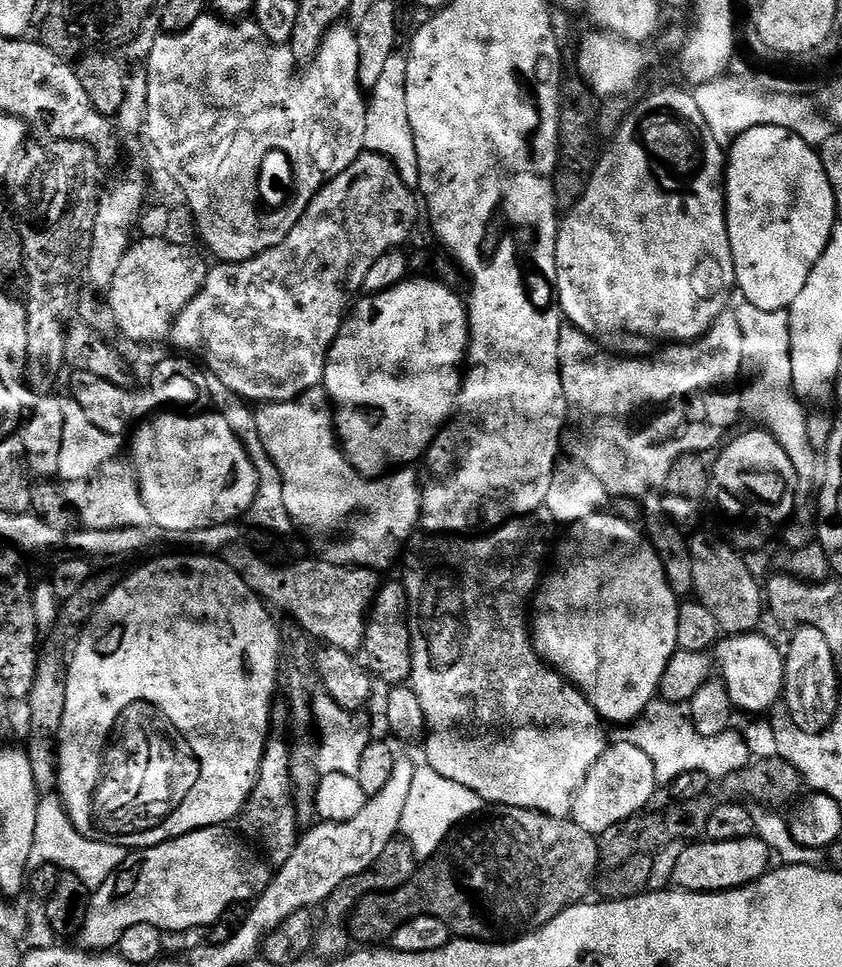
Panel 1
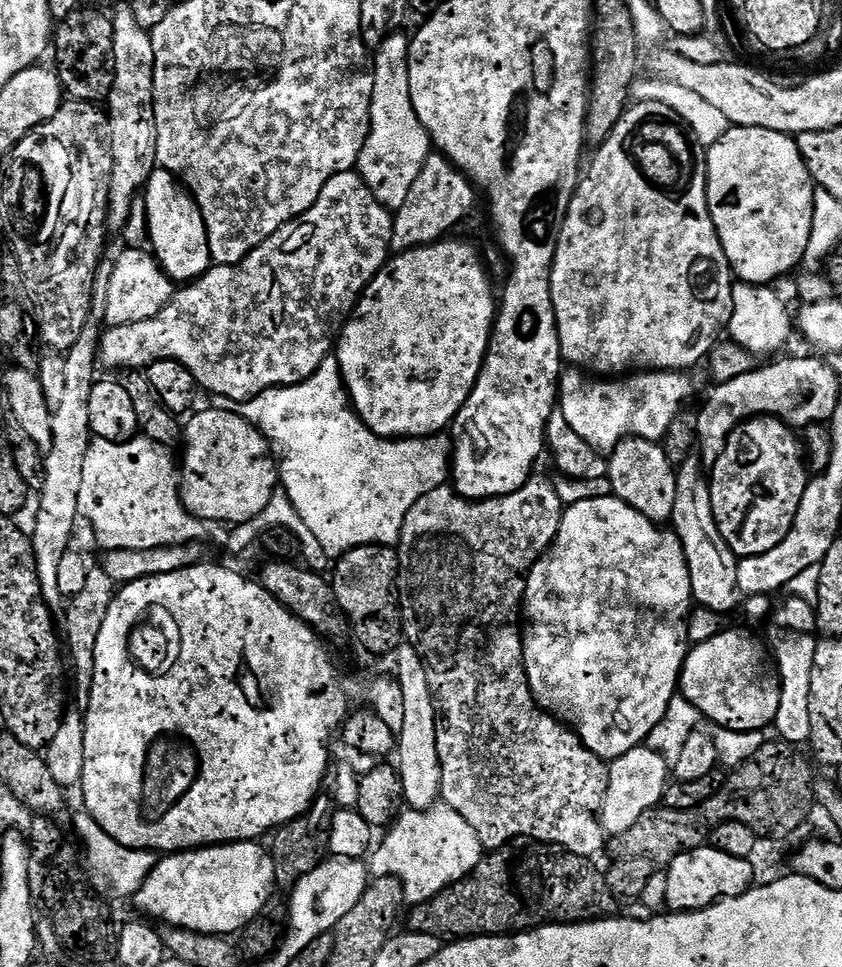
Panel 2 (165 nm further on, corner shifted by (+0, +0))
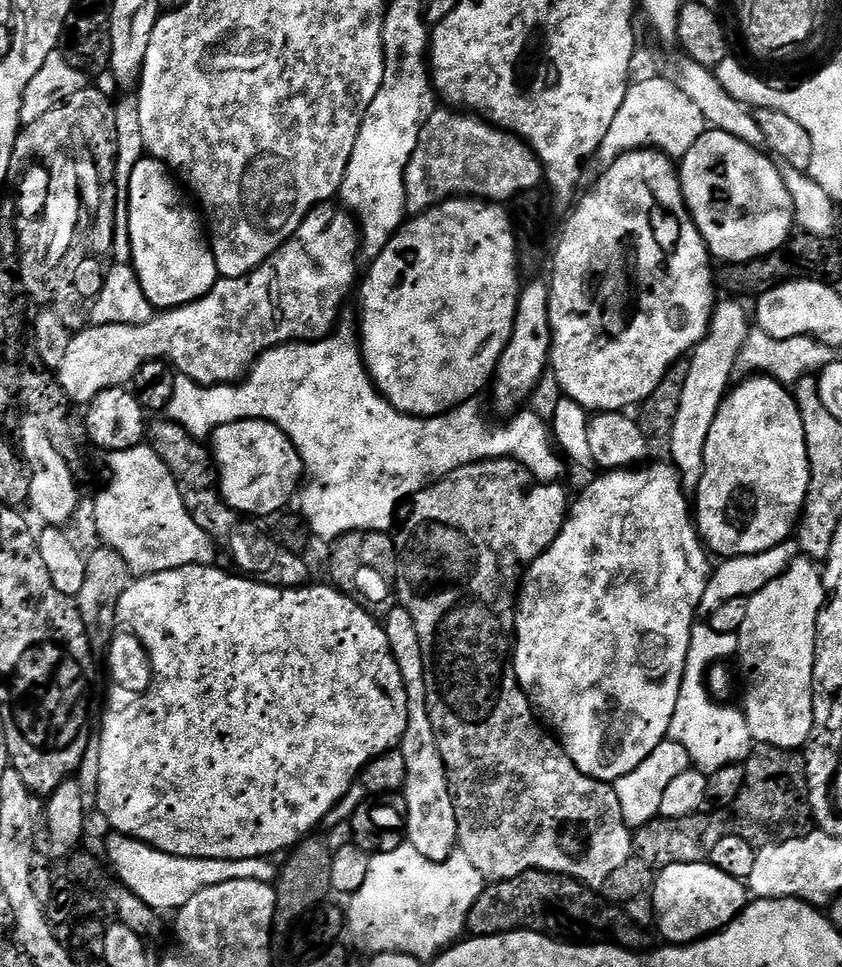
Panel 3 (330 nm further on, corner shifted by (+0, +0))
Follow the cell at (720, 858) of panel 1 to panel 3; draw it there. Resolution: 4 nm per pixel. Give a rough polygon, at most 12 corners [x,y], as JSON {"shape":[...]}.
{"shape":[[711,862],[659,869],[655,927],[672,946],[728,927],[745,881]]}

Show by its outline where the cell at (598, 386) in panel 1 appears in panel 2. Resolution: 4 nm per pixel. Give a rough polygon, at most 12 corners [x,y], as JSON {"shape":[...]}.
{"shape":[[568,370],[558,410],[601,454],[663,441],[696,384],[687,371],[623,378]]}

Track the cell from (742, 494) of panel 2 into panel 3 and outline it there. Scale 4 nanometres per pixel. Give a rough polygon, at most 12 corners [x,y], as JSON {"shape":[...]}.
{"shape":[[741,379],[706,434],[709,553],[761,556],[810,486],[795,395]]}

